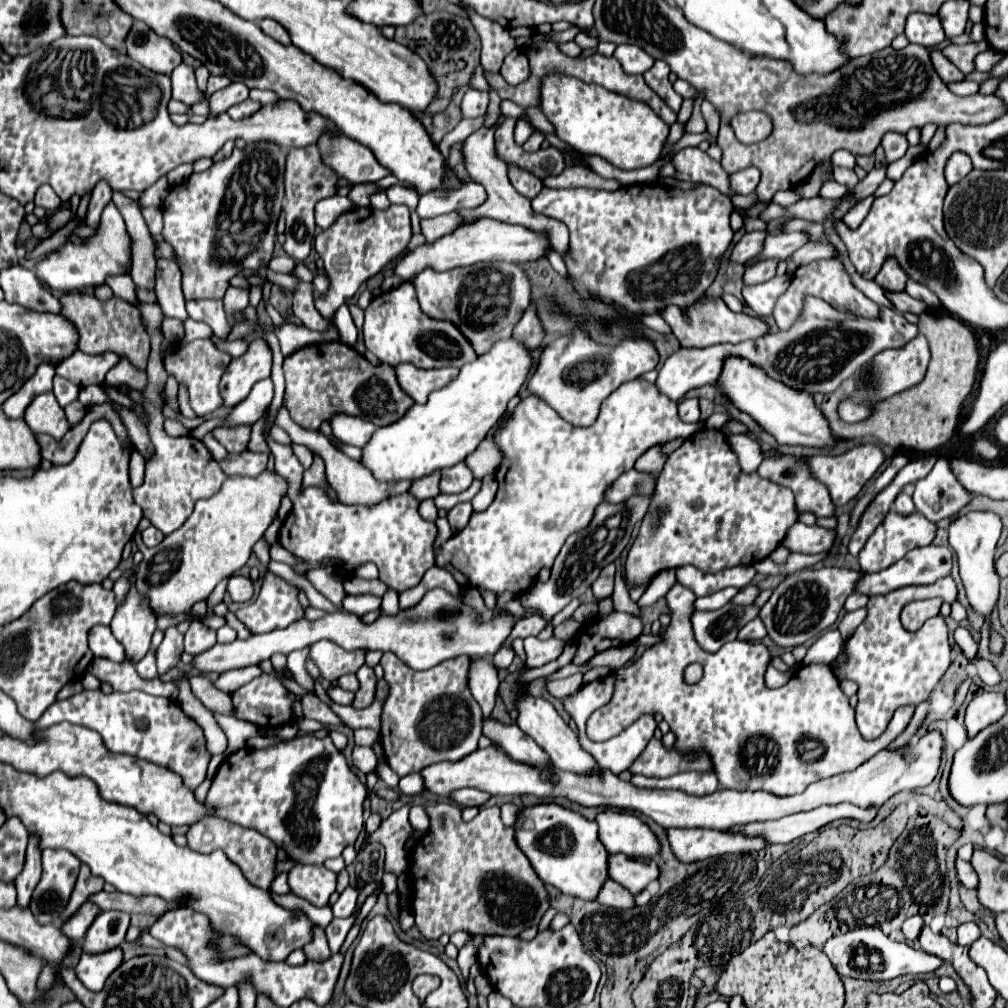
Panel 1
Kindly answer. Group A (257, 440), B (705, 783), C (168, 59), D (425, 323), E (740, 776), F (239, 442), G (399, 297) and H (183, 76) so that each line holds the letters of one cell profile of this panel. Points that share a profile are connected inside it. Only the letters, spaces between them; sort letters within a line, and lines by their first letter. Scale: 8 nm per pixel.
A
B
C
D G
E
F
H

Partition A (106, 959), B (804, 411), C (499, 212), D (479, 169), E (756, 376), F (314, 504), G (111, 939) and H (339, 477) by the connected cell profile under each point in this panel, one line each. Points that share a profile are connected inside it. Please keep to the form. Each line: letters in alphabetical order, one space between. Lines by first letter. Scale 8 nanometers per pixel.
A
B E
C D
F
G
H

